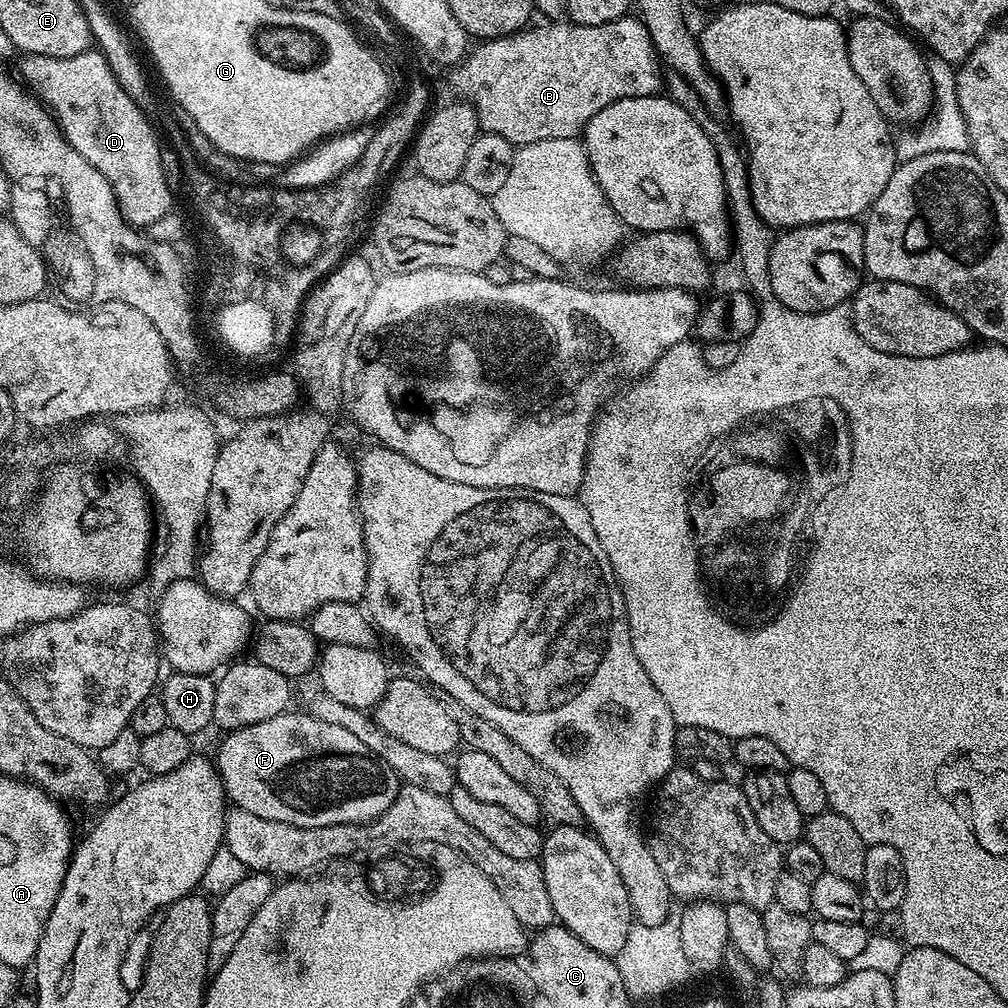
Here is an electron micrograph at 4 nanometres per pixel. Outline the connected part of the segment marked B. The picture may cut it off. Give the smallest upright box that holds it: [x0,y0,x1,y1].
[451,14,662,146]

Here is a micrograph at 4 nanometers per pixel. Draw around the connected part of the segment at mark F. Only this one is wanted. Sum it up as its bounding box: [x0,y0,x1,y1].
[214,710,402,828]

